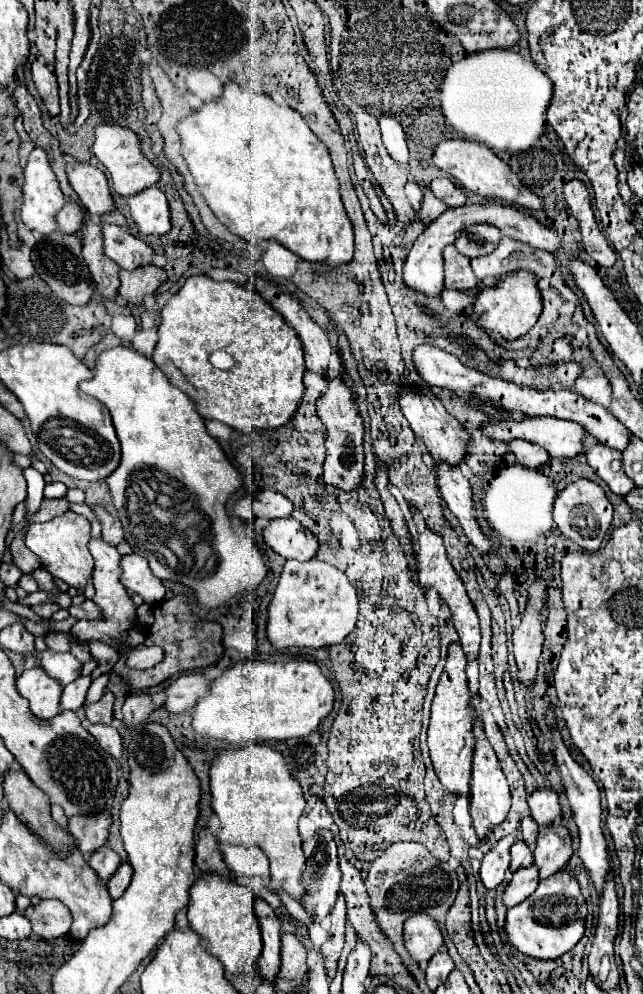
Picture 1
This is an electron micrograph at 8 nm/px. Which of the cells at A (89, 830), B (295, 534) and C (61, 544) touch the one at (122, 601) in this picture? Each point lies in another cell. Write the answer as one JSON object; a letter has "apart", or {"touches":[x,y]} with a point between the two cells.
{"A":"apart","B":"apart","C":{"touches":[91,556]}}

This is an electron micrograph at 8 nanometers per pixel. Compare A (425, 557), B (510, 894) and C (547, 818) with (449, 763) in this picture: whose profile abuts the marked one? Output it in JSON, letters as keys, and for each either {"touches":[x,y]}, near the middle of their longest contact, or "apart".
{"A":{"touches":[462,651]},"B":"apart","C":"apart"}

